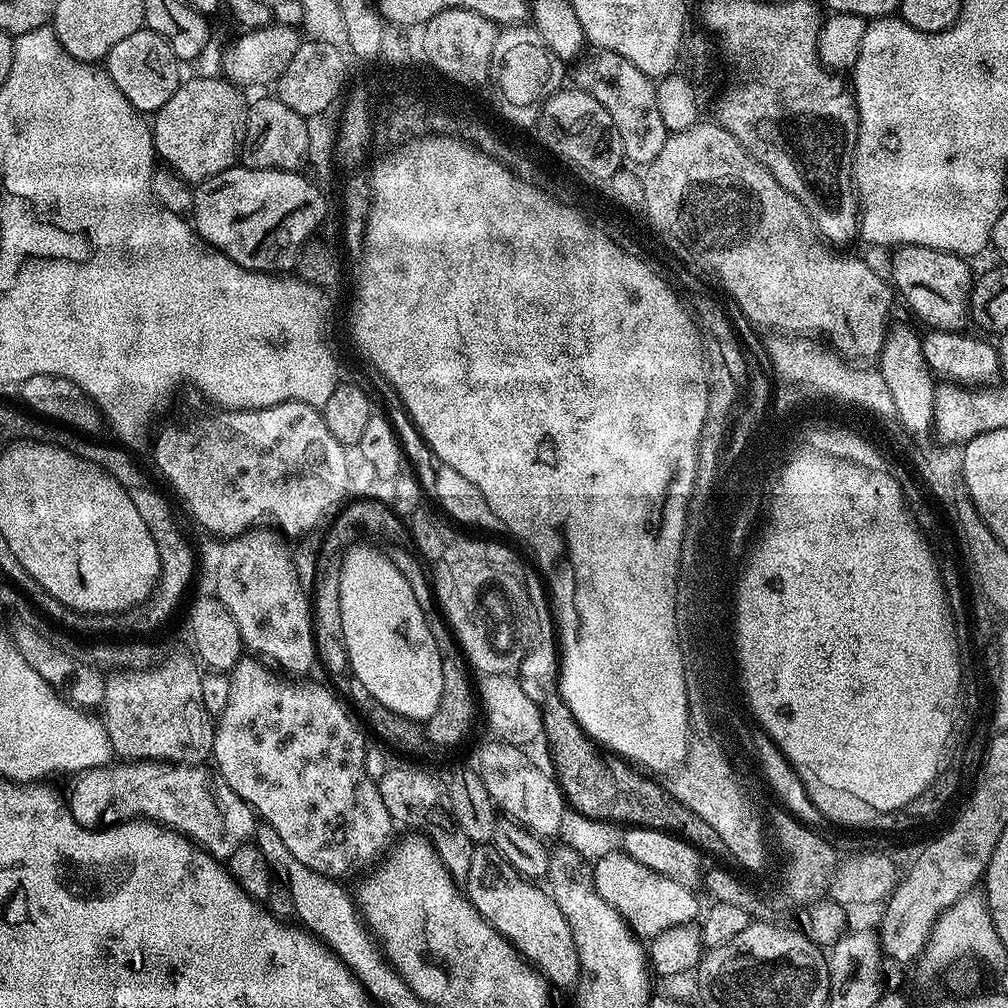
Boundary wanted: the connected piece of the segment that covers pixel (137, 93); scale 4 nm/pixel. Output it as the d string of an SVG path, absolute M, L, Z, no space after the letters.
M147 26L122 38L122 42L110 50L106 67L110 78L114 78L114 86L126 94L130 106L137 108L141 114L155 114L162 106L166 106L182 83L182 61L174 54L174 50L170 50L170 42L162 38L162 34Z

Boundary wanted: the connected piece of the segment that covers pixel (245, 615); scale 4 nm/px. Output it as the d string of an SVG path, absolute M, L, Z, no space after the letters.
M245 532L225 543L228 545L216 560L214 595L238 622L242 642L253 657L281 673L289 672L289 677L300 678L317 663L310 596L304 593L291 558L268 532Z

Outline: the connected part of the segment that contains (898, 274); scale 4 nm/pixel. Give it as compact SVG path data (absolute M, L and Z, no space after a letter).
M906 244L895 249L892 256L891 283L895 291L904 295L904 300L925 320L936 328L956 328L963 322L964 316L970 312L970 297L974 283L974 272L968 269L969 261L962 256L955 256L953 252L934 250L917 244Z

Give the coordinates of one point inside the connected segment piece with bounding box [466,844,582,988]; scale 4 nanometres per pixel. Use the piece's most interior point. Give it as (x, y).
(529, 918)

